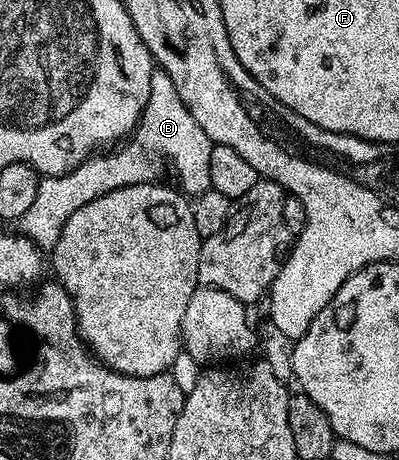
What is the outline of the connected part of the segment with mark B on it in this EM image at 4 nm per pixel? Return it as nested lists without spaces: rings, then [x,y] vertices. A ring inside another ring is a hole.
[[[155,68],[151,75],[150,97],[131,137],[115,149],[93,154],[69,173],[54,177],[43,176],[37,197],[26,214],[18,220],[19,232],[41,251],[52,250],[58,243],[58,235],[66,219],[70,219],[79,208],[118,187],[155,180],[165,157],[181,178],[179,184],[187,194],[204,193],[211,188],[210,158],[214,145],[215,142],[190,115],[170,75]]]

